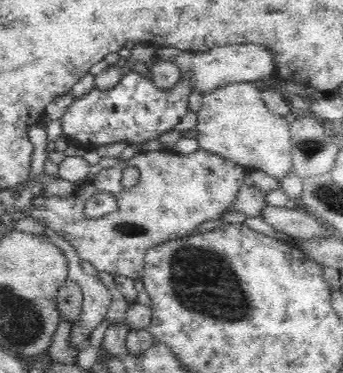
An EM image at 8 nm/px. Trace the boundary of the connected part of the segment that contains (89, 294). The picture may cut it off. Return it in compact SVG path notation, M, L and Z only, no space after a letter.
M44 224L44 230L48 240L56 243L64 251L64 255L70 258L68 276L75 280L83 290L82 316L76 322L71 334L72 345L76 345L78 350L83 350L90 338L89 334L98 326L102 326L102 322L107 319L106 316L108 316L110 304L112 304L112 294L100 281L98 275L86 274L83 271L79 259L76 257L76 249L66 239L46 224Z

